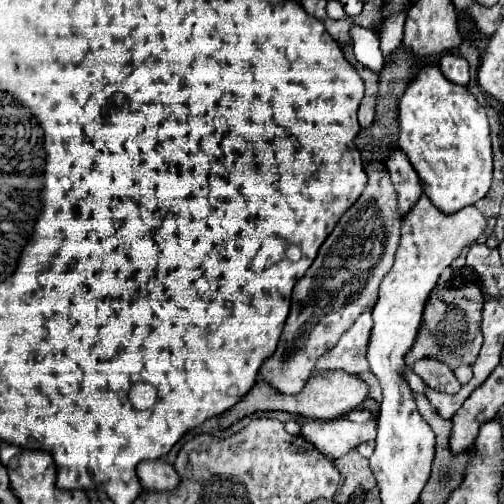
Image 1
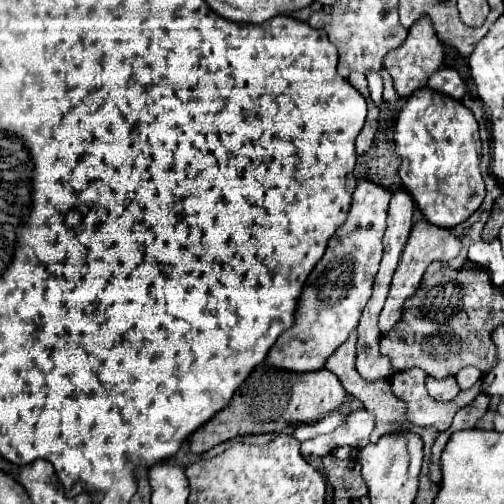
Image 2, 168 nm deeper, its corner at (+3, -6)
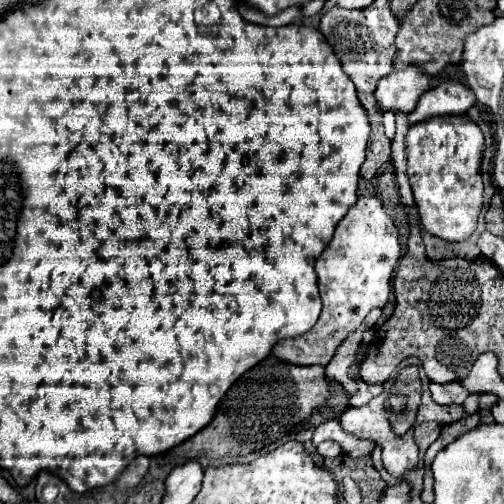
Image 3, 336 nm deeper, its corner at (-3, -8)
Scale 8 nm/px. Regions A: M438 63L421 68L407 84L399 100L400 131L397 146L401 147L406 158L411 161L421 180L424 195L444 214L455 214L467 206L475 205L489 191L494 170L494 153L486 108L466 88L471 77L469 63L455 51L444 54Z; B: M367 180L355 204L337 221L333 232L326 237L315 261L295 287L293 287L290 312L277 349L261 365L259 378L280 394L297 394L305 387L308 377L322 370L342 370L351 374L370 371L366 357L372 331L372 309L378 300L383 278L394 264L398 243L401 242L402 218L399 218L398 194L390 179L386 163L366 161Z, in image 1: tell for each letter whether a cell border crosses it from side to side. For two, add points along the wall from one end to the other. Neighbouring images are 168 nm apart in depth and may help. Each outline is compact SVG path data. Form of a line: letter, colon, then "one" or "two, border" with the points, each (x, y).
A: two, border (438, 64), (440, 71), (451, 81), (465, 86)
B: two, border (371, 311), (367, 309), (356, 318), (355, 322), (314, 363), (313, 372)

